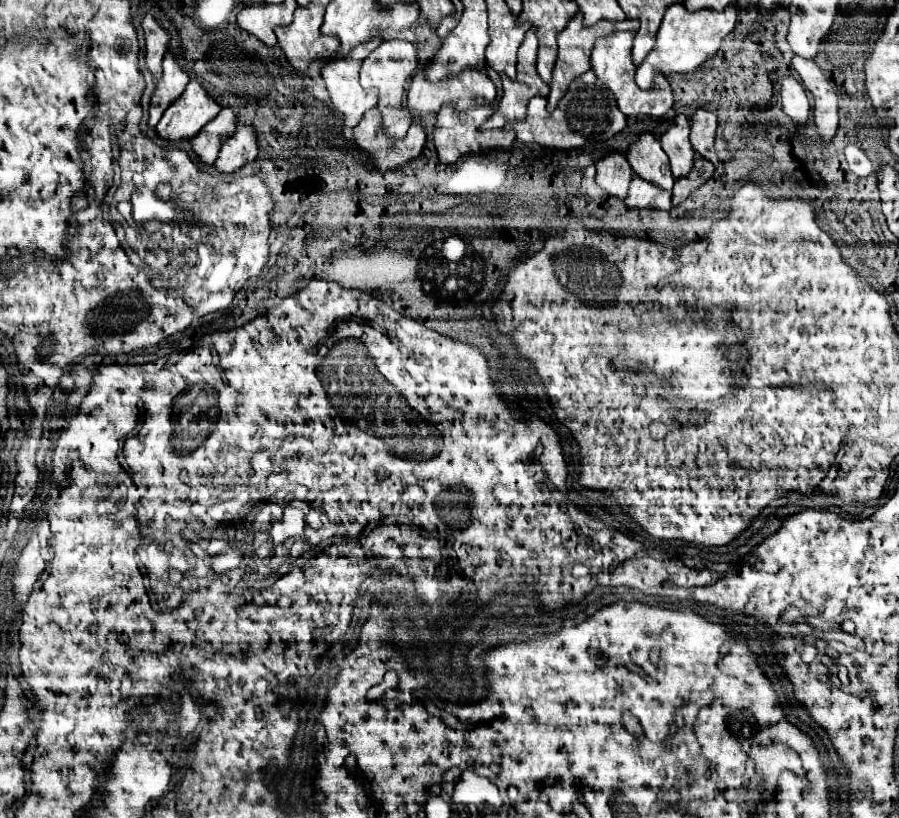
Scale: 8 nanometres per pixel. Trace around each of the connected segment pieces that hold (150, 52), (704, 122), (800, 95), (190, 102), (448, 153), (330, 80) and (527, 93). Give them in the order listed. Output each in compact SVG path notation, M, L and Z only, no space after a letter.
M145 16L141 20L141 26L145 32L145 64L157 82L161 80L161 60L163 60L163 54L167 52L169 34L157 24L153 16Z
M697 110L691 116L691 144L695 152L699 152L713 164L717 164L717 154L713 148L715 130L717 130L717 116L713 112Z
M785 78L781 84L781 104L783 112L797 124L805 126L809 120L809 98L805 94L805 88L795 78Z
M191 80L185 92L181 94L181 98L177 98L177 102L173 102L165 110L161 122L155 126L155 132L163 140L191 138L209 120L213 120L219 110L221 106L213 98L209 98L203 86Z
M443 106L437 112L433 128L433 144L441 164L453 164L465 154L481 152L479 126L493 114L493 108L479 106L475 110L455 112L453 106Z
M359 46L351 50L347 58L333 60L321 70L331 104L341 118L341 128L353 128L361 116L377 104L377 92L365 92L359 86L359 66L369 54L367 50L369 46Z
M529 30L529 34L525 34L525 40L523 44L519 46L519 54L517 54L517 76L515 80L507 80L503 78L503 100L505 104L501 106L507 106L507 120L521 120L525 118L527 114L527 104L533 96L547 96L549 94L549 86L539 78L539 74L535 72L535 58L537 58L537 36L533 34L533 30Z

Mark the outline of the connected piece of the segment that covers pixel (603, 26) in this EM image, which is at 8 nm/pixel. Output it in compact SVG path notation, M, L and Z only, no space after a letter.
M577 14L573 20L569 20L567 28L561 30L557 34L557 44L559 44L559 54L557 54L557 62L553 66L553 80L551 80L551 100L557 102L565 90L569 88L569 84L573 82L573 78L577 78L579 74L587 72L589 70L589 56L591 56L591 50L593 50L593 44L597 38L607 38L609 34L615 34L619 30L629 30L629 32L635 32L639 26L637 20L623 20L623 22L597 22L597 26L583 26L581 22L581 14Z

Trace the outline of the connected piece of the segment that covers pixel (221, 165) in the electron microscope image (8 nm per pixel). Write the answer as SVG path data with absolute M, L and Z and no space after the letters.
M239 126L233 136L229 136L219 150L215 168L219 174L235 174L245 164L253 162L257 156L257 132L251 126Z

